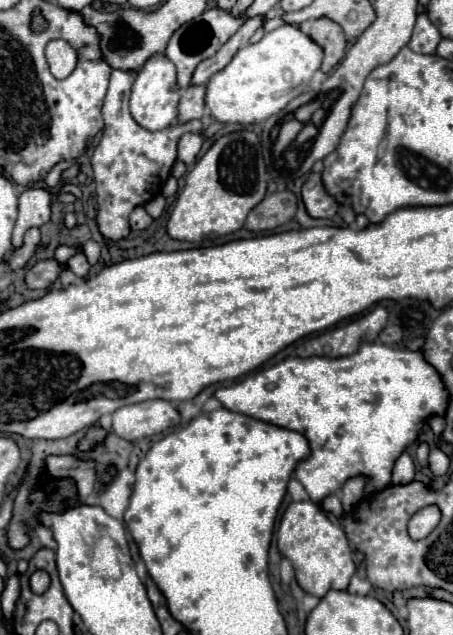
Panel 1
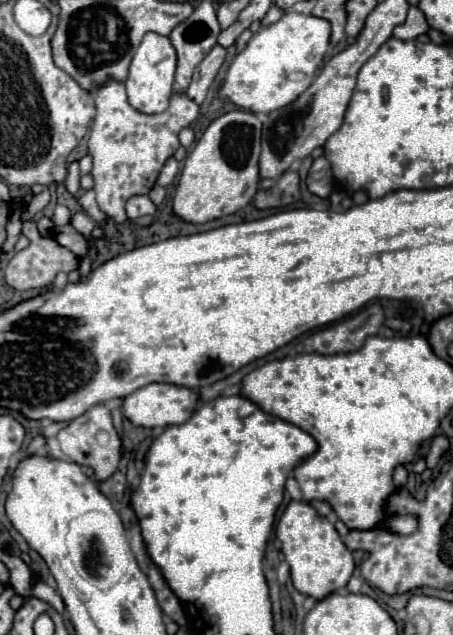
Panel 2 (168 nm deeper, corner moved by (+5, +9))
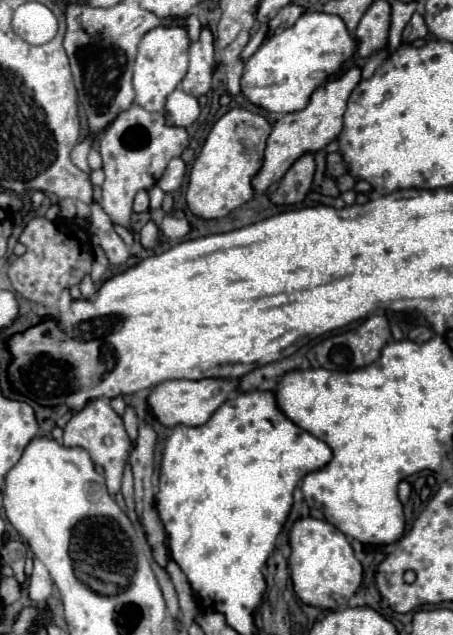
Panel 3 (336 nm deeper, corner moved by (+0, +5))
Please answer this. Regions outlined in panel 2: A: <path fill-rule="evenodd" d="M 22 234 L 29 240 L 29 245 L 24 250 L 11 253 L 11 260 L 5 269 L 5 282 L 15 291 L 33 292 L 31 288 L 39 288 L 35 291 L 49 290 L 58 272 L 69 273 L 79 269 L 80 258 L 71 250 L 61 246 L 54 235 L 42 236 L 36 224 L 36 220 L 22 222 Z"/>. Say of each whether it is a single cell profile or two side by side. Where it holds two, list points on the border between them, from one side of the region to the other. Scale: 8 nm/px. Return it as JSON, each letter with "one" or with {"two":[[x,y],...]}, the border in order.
{"A":"one"}

